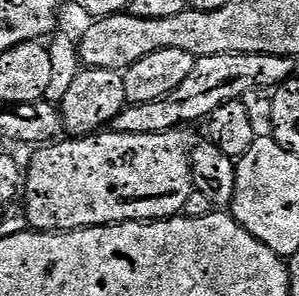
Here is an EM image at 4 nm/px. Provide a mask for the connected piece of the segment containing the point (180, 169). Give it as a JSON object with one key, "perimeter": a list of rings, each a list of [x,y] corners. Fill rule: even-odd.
{"perimeter":[[[104,129],[94,135],[67,137],[40,146],[31,164],[25,167],[25,218],[28,224],[36,231],[80,231],[83,227],[158,221],[178,216],[193,190],[189,142],[183,133],[176,129],[156,135],[134,135]]]}

